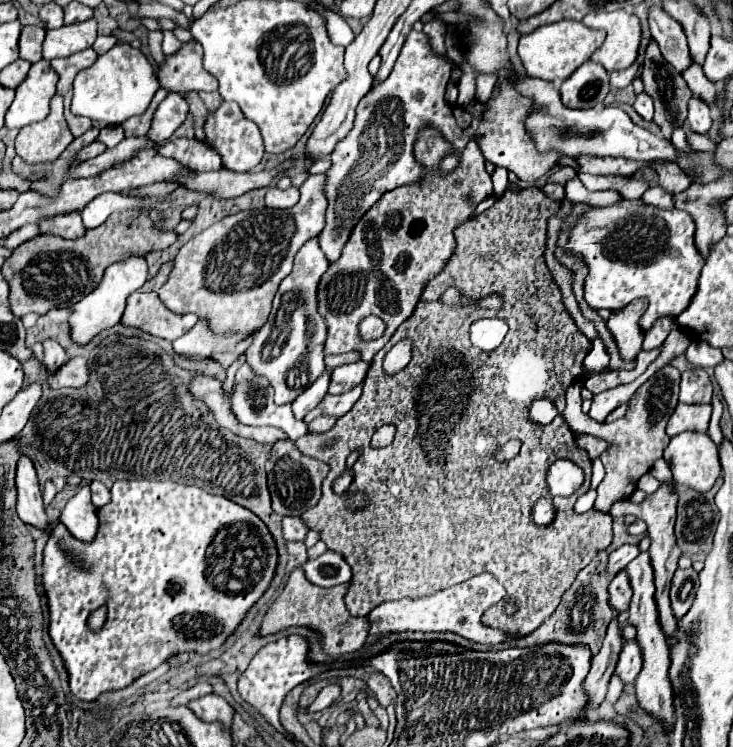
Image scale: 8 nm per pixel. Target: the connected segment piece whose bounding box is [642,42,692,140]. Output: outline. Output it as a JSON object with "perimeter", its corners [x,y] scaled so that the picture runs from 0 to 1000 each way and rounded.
{"perimeter":[[[889,56],[889,59],[884,62],[884,67],[881,67],[881,80],[879,80],[879,88],[876,88],[876,110],[879,110],[879,123],[881,123],[884,129],[889,129],[889,134],[892,134],[892,145],[895,145],[892,163],[900,169],[906,185],[914,187],[917,174],[920,174],[922,169],[933,169],[933,166],[936,166],[939,134],[944,131],[944,123],[941,123],[941,118],[936,115],[936,110],[930,107],[930,102],[903,78],[903,72],[900,72],[895,56]]]}

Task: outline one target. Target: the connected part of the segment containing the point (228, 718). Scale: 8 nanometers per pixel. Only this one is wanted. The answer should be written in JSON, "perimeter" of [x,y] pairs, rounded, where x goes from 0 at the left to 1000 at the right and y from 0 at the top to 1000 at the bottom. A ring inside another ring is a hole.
{"perimeter":[[[281,929],[276,934],[267,934],[262,940],[256,940],[256,948],[265,950],[265,956],[270,961],[276,961],[278,967],[303,967],[311,977],[317,972],[317,959],[319,950],[317,945],[297,929]]]}

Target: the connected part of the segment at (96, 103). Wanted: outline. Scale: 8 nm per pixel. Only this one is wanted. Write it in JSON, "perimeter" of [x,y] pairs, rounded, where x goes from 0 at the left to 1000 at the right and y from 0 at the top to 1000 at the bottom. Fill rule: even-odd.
{"perimeter":[[[158,59],[145,72],[134,75],[134,80],[123,91],[106,96],[101,107],[98,153],[117,155],[123,161],[139,161],[158,169],[180,155],[199,150],[216,118],[218,112],[202,78],[177,59]]]}

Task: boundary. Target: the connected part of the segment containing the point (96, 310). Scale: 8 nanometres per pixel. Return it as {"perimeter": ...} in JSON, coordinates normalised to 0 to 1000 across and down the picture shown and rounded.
{"perimeter":[[[177,343],[175,348],[166,348],[166,351],[145,359],[145,367],[142,367],[139,378],[134,380],[134,386],[98,410],[98,420],[93,426],[98,458],[106,463],[117,463],[139,442],[147,442],[156,434],[161,434],[166,426],[166,418],[172,412],[172,399],[180,391],[186,391],[188,386],[194,386],[199,380],[199,375],[202,375],[202,356],[199,356],[199,348],[191,343]]]}

